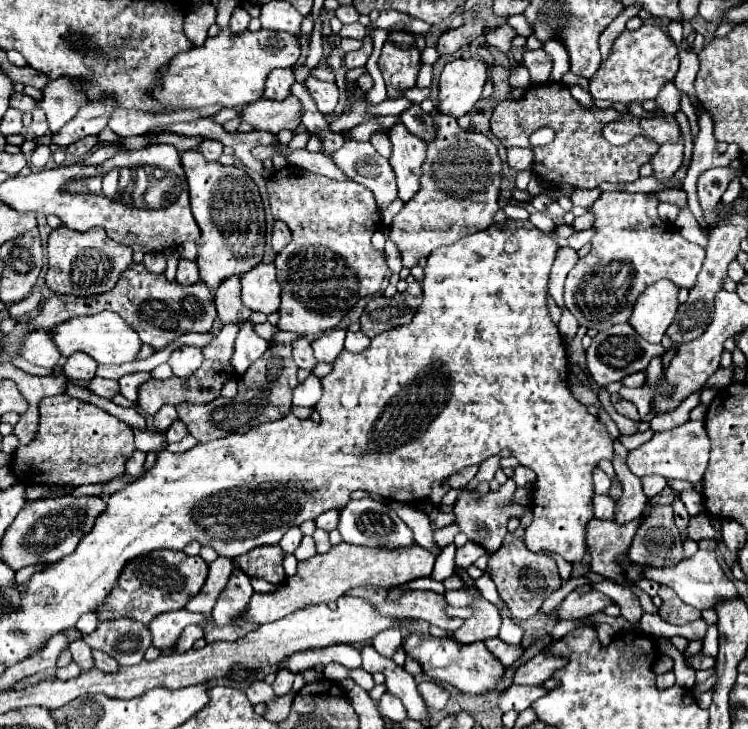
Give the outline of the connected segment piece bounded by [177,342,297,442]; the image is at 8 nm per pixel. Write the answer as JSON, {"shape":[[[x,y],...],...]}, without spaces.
{"shape":[[[279,342],[251,364],[251,368],[239,378],[239,392],[233,400],[219,396],[211,404],[179,404],[177,414],[189,428],[189,434],[199,442],[211,442],[235,432],[247,432],[255,424],[275,422],[289,412],[291,394],[297,386],[297,364],[291,354],[291,344]]]}

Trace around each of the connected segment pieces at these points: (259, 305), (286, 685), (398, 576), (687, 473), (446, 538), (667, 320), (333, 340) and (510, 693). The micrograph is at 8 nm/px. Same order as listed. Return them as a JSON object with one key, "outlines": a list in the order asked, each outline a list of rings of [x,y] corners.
{"outlines":[[[[259,264],[251,272],[241,276],[243,304],[251,310],[273,314],[279,310],[279,282],[275,274],[275,264]]],[[[279,670],[279,674],[277,674],[277,680],[275,680],[275,684],[273,684],[273,690],[275,690],[275,694],[277,696],[285,696],[285,694],[289,694],[291,692],[291,686],[293,686],[293,674],[291,672],[281,672]]],[[[341,542],[333,546],[327,554],[315,554],[309,560],[299,562],[299,572],[295,578],[287,578],[285,584],[277,586],[275,594],[253,594],[247,612],[241,622],[265,624],[271,620],[279,620],[291,612],[297,612],[309,604],[325,604],[329,600],[341,598],[349,588],[357,586],[401,586],[415,578],[431,576],[435,564],[435,554],[421,548],[419,544],[411,544],[407,548],[363,548]]],[[[693,420],[685,422],[679,428],[653,434],[649,442],[645,442],[643,446],[627,454],[627,466],[639,478],[647,474],[661,474],[665,478],[677,478],[677,480],[691,482],[693,486],[703,478],[707,464],[709,464],[709,440],[705,432],[705,424],[693,422]]],[[[451,524],[451,526],[445,526],[445,528],[439,528],[439,530],[435,530],[435,534],[433,534],[433,540],[435,540],[437,548],[439,548],[439,550],[443,550],[445,546],[453,544],[453,538],[455,538],[457,534],[459,534],[459,528],[457,528],[455,524]]],[[[659,280],[645,288],[635,302],[629,324],[651,344],[659,344],[677,312],[679,288],[669,280]]],[[[341,328],[323,332],[319,338],[315,338],[311,342],[315,358],[319,362],[335,362],[339,358],[339,354],[343,352],[343,340],[345,340],[345,330],[341,330]]],[[[513,684],[499,700],[499,708],[503,712],[509,710],[517,710],[523,712],[525,708],[529,708],[537,698],[545,696],[549,690],[545,686],[523,686],[523,684]]]]}

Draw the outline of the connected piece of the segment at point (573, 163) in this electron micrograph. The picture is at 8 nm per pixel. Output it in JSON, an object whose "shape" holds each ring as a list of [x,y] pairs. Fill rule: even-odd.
{"shape":[[[547,82],[529,86],[519,100],[499,102],[491,118],[491,132],[499,138],[499,142],[503,142],[505,148],[521,146],[533,150],[533,174],[545,190],[557,190],[563,184],[575,188],[597,188],[603,182],[635,182],[639,178],[639,168],[659,150],[659,144],[653,140],[643,140],[643,136],[637,136],[627,146],[611,146],[603,138],[601,130],[607,122],[619,120],[619,116],[621,114],[613,108],[587,110],[569,94],[565,84]],[[541,126],[551,126],[555,130],[555,142],[535,148],[529,144],[529,136]]]}

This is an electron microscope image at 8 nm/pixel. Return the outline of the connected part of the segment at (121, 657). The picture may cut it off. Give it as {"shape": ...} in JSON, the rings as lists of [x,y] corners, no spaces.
{"shape":[[[119,618],[101,622],[97,630],[83,636],[83,640],[95,650],[103,650],[119,664],[139,664],[145,650],[151,646],[151,632],[141,622]]]}

